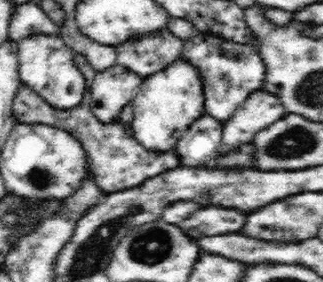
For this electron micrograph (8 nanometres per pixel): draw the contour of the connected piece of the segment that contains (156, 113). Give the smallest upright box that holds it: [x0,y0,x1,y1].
[129,57,204,151]

